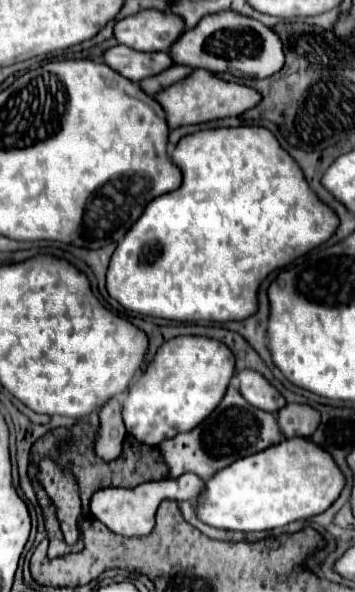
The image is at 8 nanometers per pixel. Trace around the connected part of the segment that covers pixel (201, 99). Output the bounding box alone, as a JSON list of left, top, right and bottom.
[154,70,260,130]

